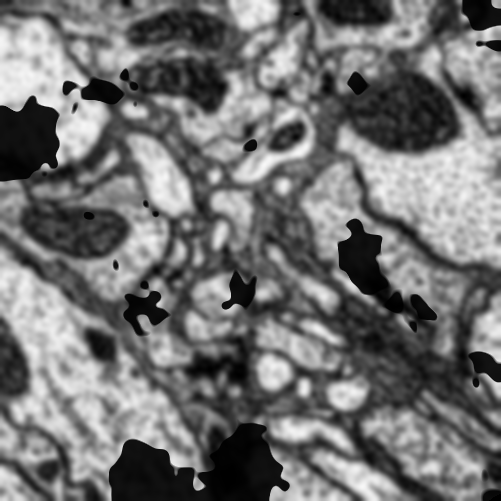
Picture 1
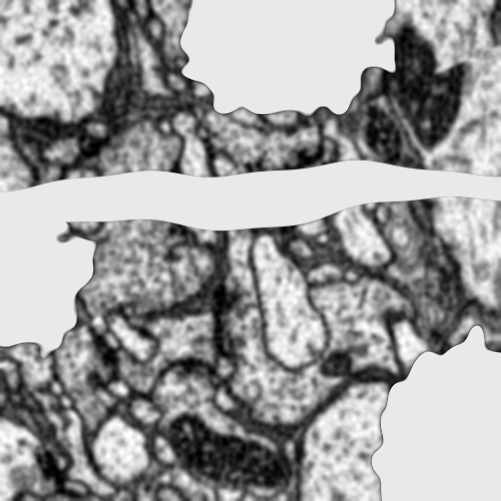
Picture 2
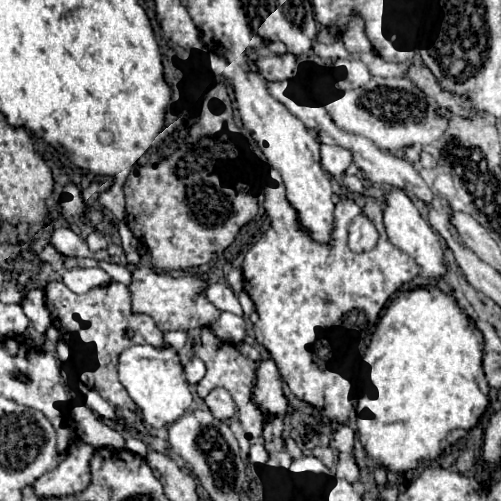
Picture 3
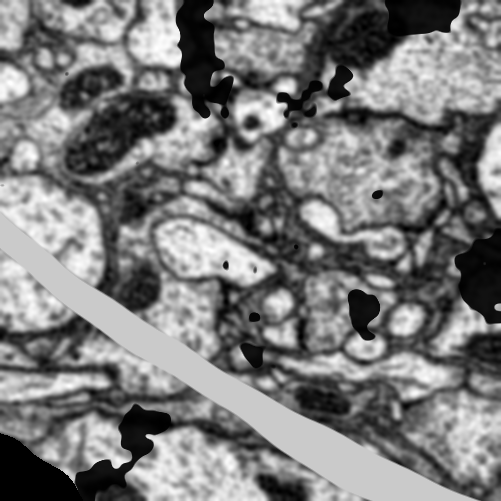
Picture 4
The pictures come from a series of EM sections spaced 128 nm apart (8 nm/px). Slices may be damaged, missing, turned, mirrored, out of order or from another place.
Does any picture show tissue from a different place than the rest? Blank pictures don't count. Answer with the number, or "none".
none

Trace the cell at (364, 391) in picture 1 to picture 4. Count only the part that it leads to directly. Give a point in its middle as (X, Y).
(405, 319)

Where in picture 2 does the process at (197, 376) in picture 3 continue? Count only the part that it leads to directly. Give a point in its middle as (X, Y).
(145, 412)

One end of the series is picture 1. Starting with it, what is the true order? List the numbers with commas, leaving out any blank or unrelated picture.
1, 4, 2, 3

